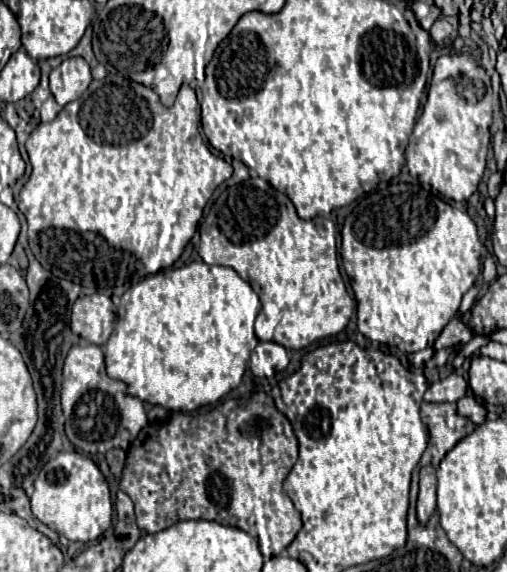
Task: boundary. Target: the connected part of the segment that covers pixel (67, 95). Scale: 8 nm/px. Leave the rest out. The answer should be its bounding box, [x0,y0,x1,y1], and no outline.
[50,57,92,107]

